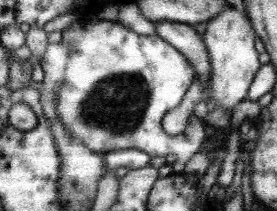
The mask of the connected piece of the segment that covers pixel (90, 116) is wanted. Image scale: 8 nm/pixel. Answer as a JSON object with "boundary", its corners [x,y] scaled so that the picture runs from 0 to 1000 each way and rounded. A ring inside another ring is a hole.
{"boundary":[[[368,90],[354,104],[274,95],[253,133],[224,147],[224,209],[267,261],[235,322],[235,398],[202,436],[206,531],[227,592],[274,649],[296,659],[325,711],[361,735],[440,706],[491,706],[534,739],[639,739],[632,810],[661,815],[671,773],[715,725],[751,664],[758,616],[708,550],[690,555],[686,602],[643,645],[614,645],[592,616],[592,559],[639,517],[664,474],[686,403],[708,379],[711,336],[639,232],[570,166],[498,166],[433,109]]]}

